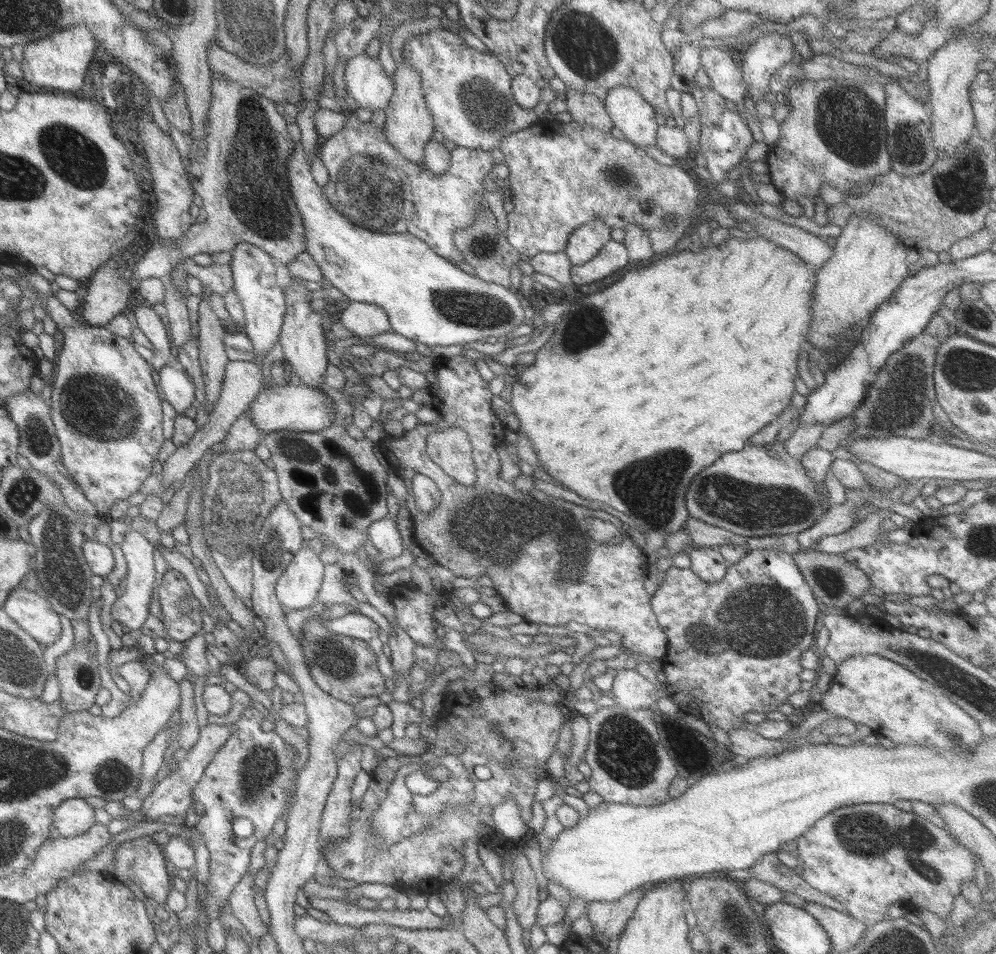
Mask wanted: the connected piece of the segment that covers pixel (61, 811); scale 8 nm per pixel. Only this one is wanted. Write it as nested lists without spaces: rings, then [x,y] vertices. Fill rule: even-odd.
[[[85,799],[64,800],[53,815],[53,825],[58,829],[58,837],[73,838],[82,835],[95,823],[94,808]]]

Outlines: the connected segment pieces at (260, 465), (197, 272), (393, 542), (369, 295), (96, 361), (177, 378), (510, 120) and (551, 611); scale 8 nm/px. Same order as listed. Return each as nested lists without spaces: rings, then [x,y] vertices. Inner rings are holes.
[[[255,451],[220,453],[210,463],[208,476],[208,487],[203,493],[203,530],[207,546],[232,592],[244,603],[249,603],[253,590],[251,561],[257,551],[257,534],[272,507],[281,499],[278,477]]]
[[[192,259],[185,260],[185,270],[189,276],[197,278],[205,290],[217,296],[226,296],[233,290],[232,270],[230,265],[198,265]]]
[[[388,516],[374,521],[368,529],[369,539],[383,558],[396,558],[403,552],[402,536],[396,526],[395,518]]]
[[[298,142],[288,157],[290,194],[302,216],[306,252],[317,263],[323,279],[331,287],[337,288],[351,302],[372,304],[384,310],[390,323],[390,331],[400,334],[420,344],[432,346],[466,345],[513,333],[517,327],[529,321],[530,314],[526,305],[512,294],[508,288],[479,280],[466,274],[456,265],[447,262],[436,254],[423,240],[408,233],[382,234],[372,232],[352,223],[328,201],[323,186],[312,177],[310,159],[304,147]]]
[[[39,295],[46,315],[56,324],[58,334],[64,337],[64,346],[54,361],[52,378],[51,418],[61,449],[60,459],[69,477],[74,479],[86,498],[94,504],[101,516],[109,514],[110,508],[119,500],[138,493],[140,486],[152,472],[158,450],[164,442],[162,435],[163,411],[158,386],[152,378],[152,368],[135,350],[135,344],[126,338],[109,332],[105,327],[87,328],[74,318],[55,297]]]
[[[173,363],[162,367],[158,373],[160,380],[160,392],[165,401],[174,408],[177,415],[183,415],[185,411],[195,403],[196,388],[186,376],[186,372]]]
[[[441,27],[418,34],[402,46],[402,54],[421,77],[434,130],[456,146],[491,152],[504,136],[539,123],[540,117],[532,109],[522,108],[514,100],[511,77],[502,62],[490,52],[472,49],[457,31]]]
[[[459,356],[448,357],[435,369],[438,389],[432,392],[436,396],[434,404],[440,412],[440,421],[434,424],[419,422],[414,430],[405,432],[392,431],[379,442],[381,451],[391,458],[391,465],[404,484],[411,487],[412,479],[417,474],[431,478],[441,494],[440,503],[430,513],[418,512],[414,497],[408,494],[406,508],[413,521],[413,541],[430,557],[435,564],[451,570],[452,574],[462,578],[480,578],[488,576],[497,592],[497,599],[502,599],[504,607],[514,614],[520,614],[524,620],[534,624],[548,626],[567,625],[571,620],[586,624],[599,631],[611,631],[620,634],[621,644],[636,657],[647,660],[662,660],[668,650],[668,639],[650,606],[650,596],[644,589],[647,576],[647,556],[642,548],[636,546],[628,533],[622,528],[623,518],[612,516],[604,510],[592,510],[572,504],[567,500],[550,496],[544,491],[533,489],[530,492],[519,491],[510,482],[500,477],[500,457],[497,445],[504,440],[505,425],[492,409],[493,394],[488,384],[476,370],[475,361]],[[456,426],[469,436],[476,466],[476,481],[472,486],[464,486],[448,476],[424,451],[427,436]],[[598,518],[615,524],[622,532],[622,542],[617,545],[598,544],[586,531],[584,520]]]

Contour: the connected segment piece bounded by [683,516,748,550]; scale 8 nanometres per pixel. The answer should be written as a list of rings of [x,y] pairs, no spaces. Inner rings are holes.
[[[688,517],[683,524],[683,530],[688,532],[694,549],[714,548],[722,545],[731,545],[733,548],[748,550],[747,539],[729,530],[702,522],[694,517]]]

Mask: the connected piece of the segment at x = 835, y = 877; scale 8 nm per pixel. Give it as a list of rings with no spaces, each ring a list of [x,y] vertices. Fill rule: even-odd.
[[[859,804],[854,807],[840,808],[838,811],[830,813],[827,817],[820,818],[807,832],[804,832],[804,835],[796,839],[796,842],[798,842],[798,848],[793,855],[797,854],[798,858],[804,862],[802,865],[804,869],[803,879],[811,888],[840,902],[844,906],[844,910],[848,912],[848,915],[862,922],[866,927],[868,925],[876,925],[882,921],[887,917],[889,907],[896,902],[902,903],[902,901],[913,902],[919,910],[928,910],[928,912],[936,914],[938,918],[942,918],[946,922],[954,907],[954,897],[961,894],[960,890],[964,883],[974,881],[976,878],[976,862],[978,858],[968,848],[964,848],[960,842],[954,840],[954,836],[950,837],[943,829],[937,828],[933,823],[917,816],[916,813],[900,811],[892,804]]]

